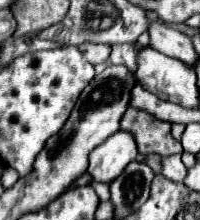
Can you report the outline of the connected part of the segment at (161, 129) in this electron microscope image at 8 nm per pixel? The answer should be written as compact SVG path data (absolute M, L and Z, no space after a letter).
M129 106L121 120L121 130L127 130L135 136L141 154L171 156L183 152L181 142L177 142L171 136L171 124L163 120L155 120L145 110L137 110Z

